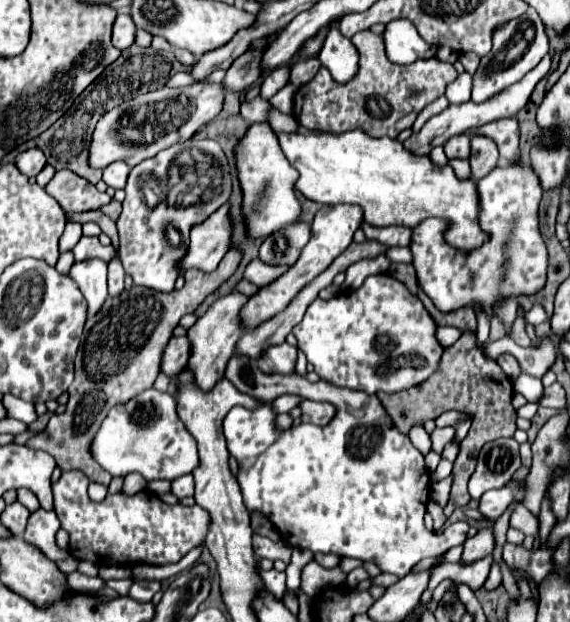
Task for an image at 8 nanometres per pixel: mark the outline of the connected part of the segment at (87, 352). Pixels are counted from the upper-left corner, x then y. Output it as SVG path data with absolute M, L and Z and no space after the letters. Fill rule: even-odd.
M229 251L221 259L219 267L211 273L203 273L199 269L187 271L187 279L181 291L163 295L159 291L143 291L143 287L133 287L119 297L109 297L99 313L89 317L85 323L85 339L77 351L75 381L69 387L65 413L53 415L47 429L33 435L25 445L53 455L61 471L79 469L91 481L109 485L111 475L103 471L91 453L91 443L97 429L113 405L127 403L153 385L155 377L159 375L159 357L171 337L173 327L183 315L193 313L211 291L215 291L225 279L233 275L239 259L239 251Z

